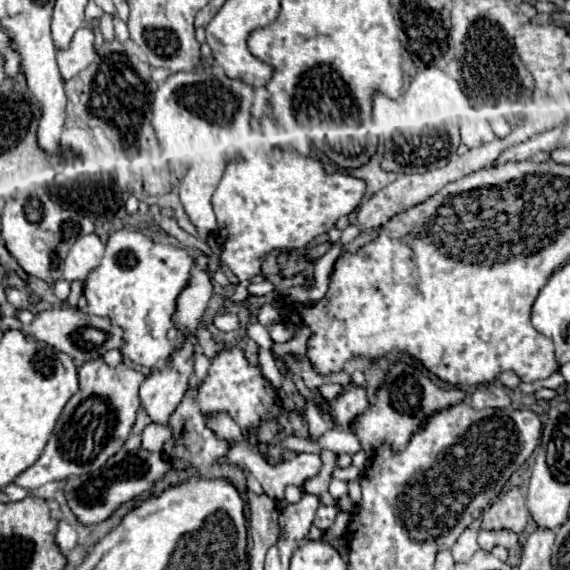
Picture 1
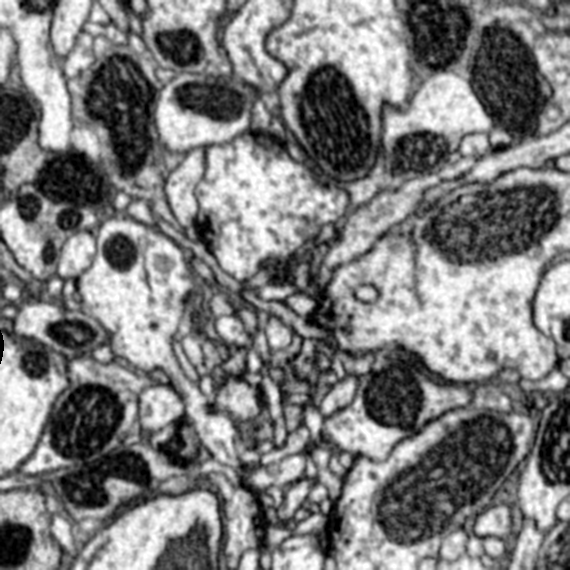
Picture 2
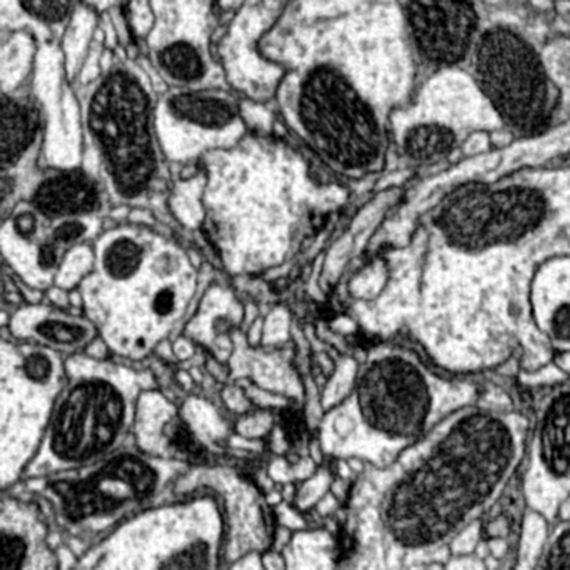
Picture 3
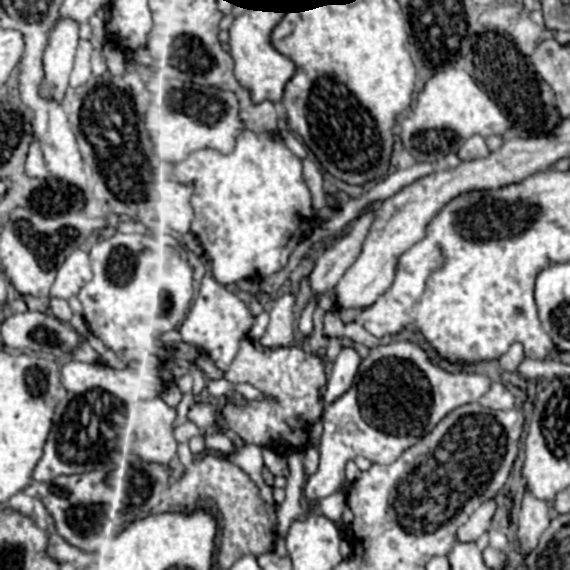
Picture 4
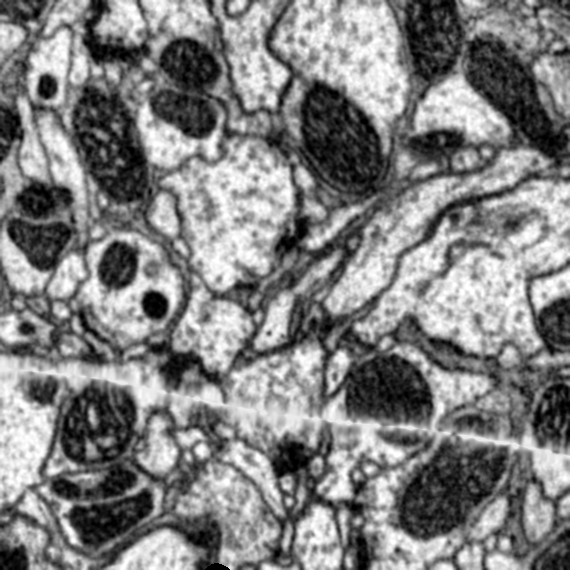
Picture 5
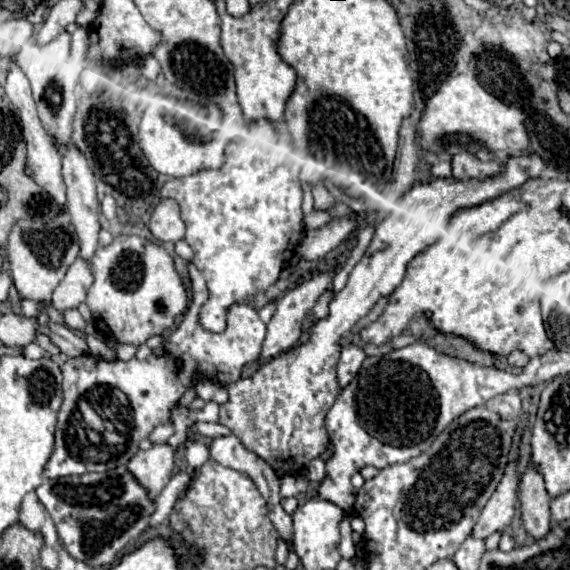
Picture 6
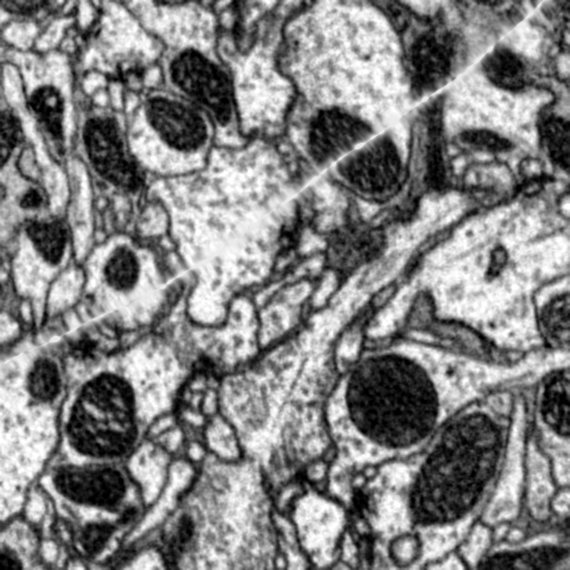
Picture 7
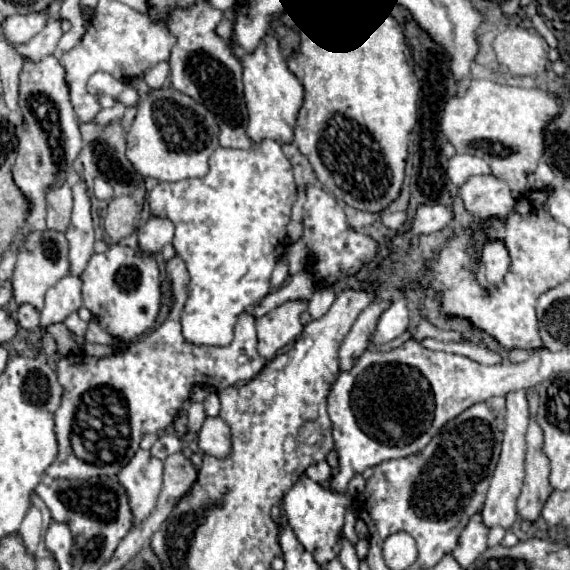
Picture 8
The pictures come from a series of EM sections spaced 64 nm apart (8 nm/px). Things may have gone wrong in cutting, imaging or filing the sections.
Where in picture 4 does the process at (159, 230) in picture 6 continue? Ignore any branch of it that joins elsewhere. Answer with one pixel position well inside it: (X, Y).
(172, 205)

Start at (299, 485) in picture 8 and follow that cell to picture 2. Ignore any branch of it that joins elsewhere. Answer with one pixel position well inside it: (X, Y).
(297, 565)

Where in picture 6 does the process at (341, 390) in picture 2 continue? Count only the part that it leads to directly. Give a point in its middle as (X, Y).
(352, 358)

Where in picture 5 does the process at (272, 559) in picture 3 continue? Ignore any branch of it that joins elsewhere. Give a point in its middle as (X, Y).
(418, 513)

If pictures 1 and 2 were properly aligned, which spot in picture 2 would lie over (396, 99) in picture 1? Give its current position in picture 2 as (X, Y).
(401, 99)

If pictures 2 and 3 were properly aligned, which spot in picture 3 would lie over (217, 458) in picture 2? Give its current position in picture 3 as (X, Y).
(218, 455)

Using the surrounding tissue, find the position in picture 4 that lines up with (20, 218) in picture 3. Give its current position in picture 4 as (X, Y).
(19, 218)

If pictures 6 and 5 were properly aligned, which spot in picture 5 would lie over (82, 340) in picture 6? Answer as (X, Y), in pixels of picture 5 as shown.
(74, 338)

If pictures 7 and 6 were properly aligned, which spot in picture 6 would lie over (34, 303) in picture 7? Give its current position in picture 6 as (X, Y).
(37, 307)

